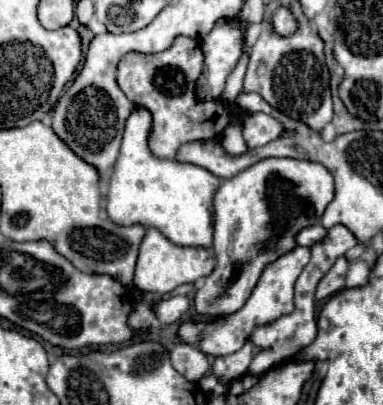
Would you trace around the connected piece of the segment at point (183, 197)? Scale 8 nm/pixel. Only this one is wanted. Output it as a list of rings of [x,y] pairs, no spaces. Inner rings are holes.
[[[136,108],[126,122],[122,148],[110,180],[106,206],[110,220],[120,226],[142,224],[144,228],[156,228],[178,246],[210,248],[214,230],[212,198],[220,180],[206,168],[154,156],[148,148],[150,130],[152,114],[146,108]]]

